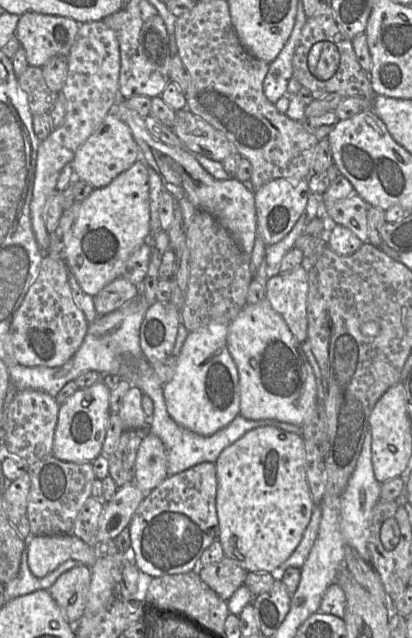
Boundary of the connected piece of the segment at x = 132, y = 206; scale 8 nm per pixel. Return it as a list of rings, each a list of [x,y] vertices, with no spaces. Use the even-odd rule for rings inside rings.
[[[142,158],[137,160],[110,184],[93,189],[89,197],[79,203],[64,260],[80,288],[92,297],[122,277],[131,254],[149,239],[150,186],[147,168]]]

